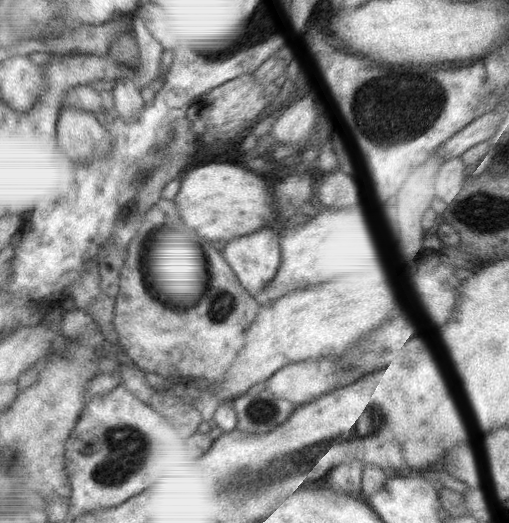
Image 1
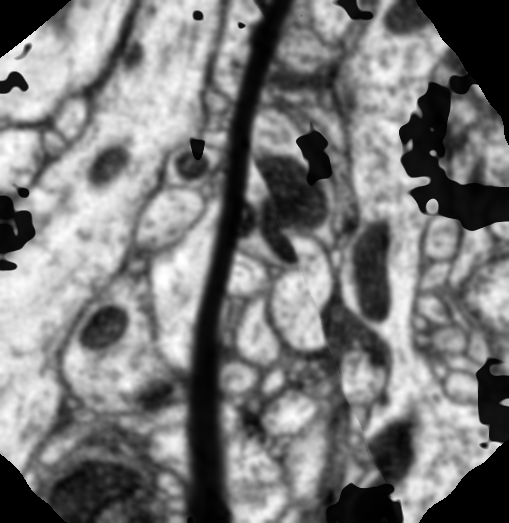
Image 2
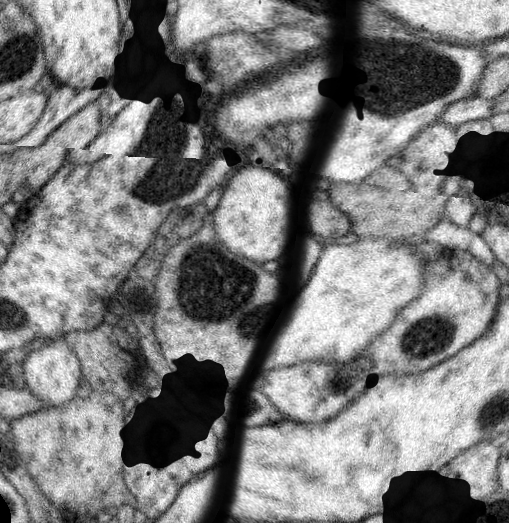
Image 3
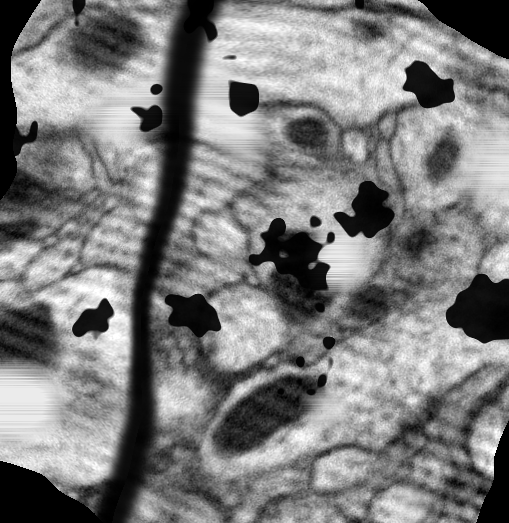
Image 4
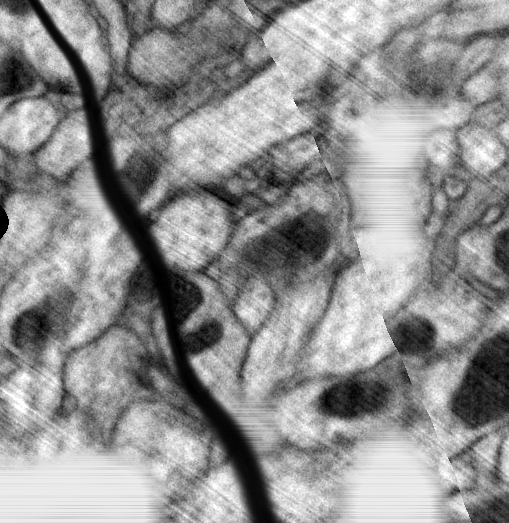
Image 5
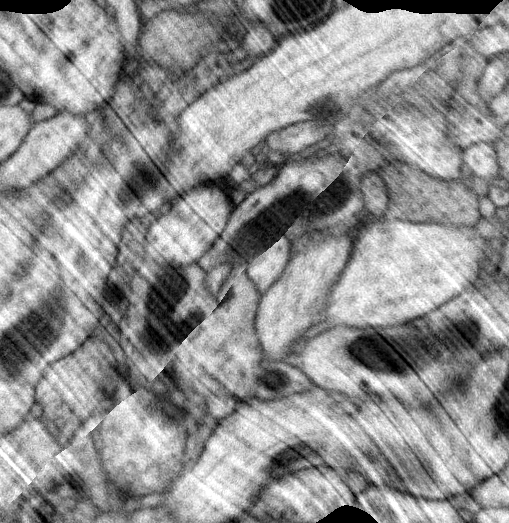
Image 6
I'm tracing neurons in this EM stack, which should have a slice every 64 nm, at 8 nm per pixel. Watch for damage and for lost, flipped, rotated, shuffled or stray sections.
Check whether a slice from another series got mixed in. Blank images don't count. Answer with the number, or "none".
none

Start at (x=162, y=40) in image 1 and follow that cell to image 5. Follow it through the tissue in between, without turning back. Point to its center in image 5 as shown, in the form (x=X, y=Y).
(x=174, y=3)

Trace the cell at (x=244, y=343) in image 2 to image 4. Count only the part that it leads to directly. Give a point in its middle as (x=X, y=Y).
(x=208, y=270)

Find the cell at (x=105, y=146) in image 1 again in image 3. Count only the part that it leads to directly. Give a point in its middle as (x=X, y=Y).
(x=78, y=130)

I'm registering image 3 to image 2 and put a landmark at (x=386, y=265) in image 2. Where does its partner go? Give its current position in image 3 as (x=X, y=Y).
(x=136, y=147)

